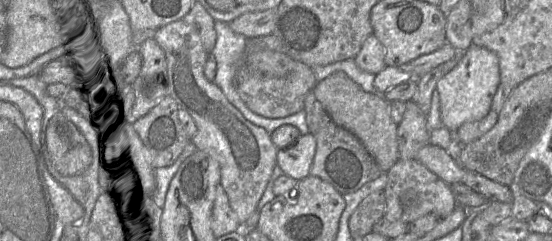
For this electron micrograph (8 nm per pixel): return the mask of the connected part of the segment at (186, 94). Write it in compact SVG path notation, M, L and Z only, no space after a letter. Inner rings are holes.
M182 19L153 31L152 38L165 53L167 95L194 120L197 130L191 142L216 159L221 170L221 185L240 223L244 224L256 210L277 164L277 147L271 135L244 118L222 90L208 81L204 67L209 58L198 33Z

